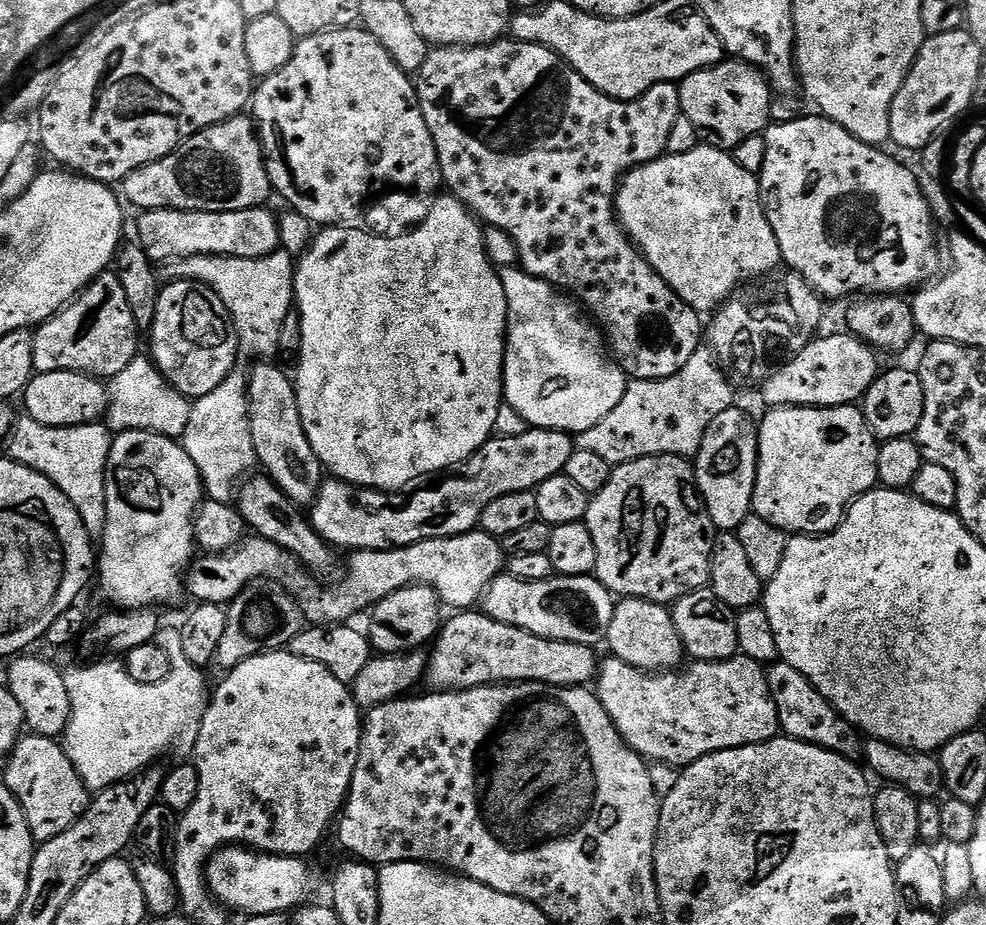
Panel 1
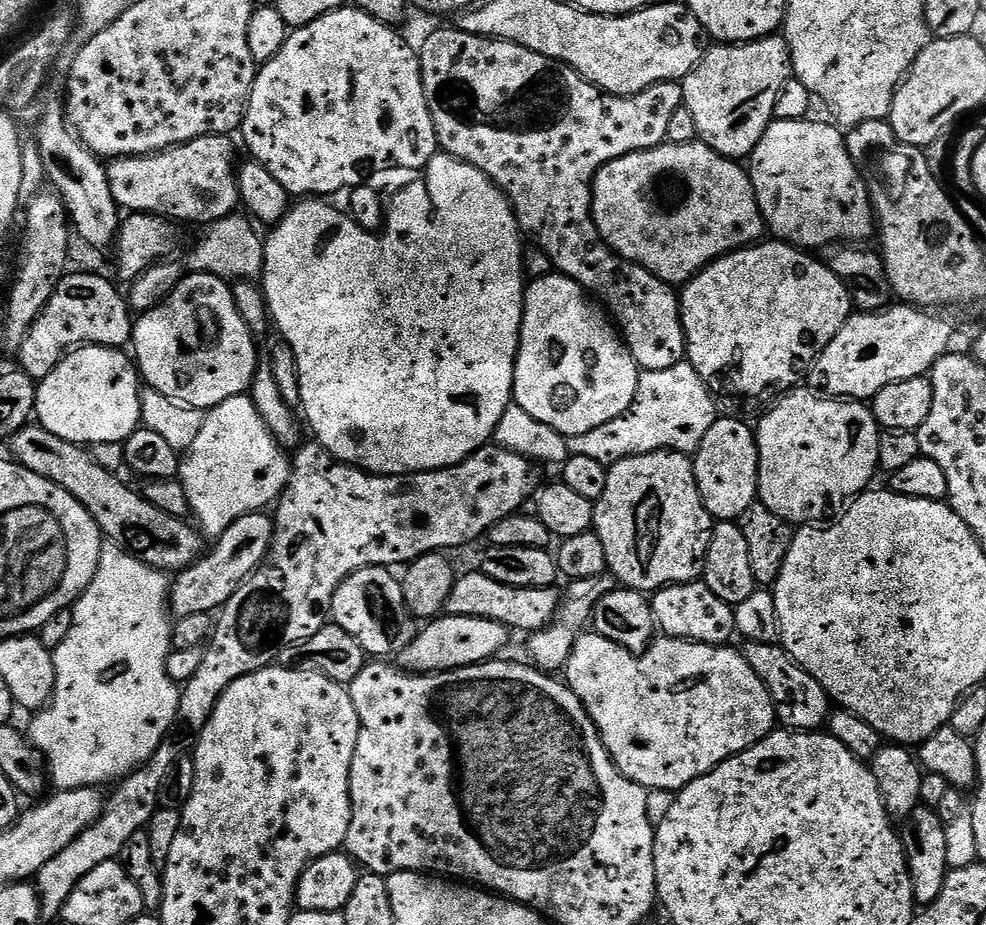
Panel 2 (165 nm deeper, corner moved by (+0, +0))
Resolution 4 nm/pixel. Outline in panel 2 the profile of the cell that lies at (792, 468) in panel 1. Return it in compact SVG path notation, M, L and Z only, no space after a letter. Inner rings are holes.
M800 386L785 392L759 420L760 425L755 425L754 428L760 455L758 500L771 512L778 514L778 518L787 520L793 526L812 526L831 512L839 513L849 501L861 495L871 485L868 483L871 482L872 475L877 475L878 442L882 429L867 403L829 398Z

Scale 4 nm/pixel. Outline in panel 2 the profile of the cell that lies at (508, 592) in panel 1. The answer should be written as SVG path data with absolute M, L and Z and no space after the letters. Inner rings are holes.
M473 570L457 575L454 590L450 590L450 598L446 609L447 615L465 616L466 618L486 618L490 622L502 622L509 628L516 628L524 634L531 634L551 624L561 601L561 593L555 587L519 588L506 586L502 582L494 582L486 573Z

